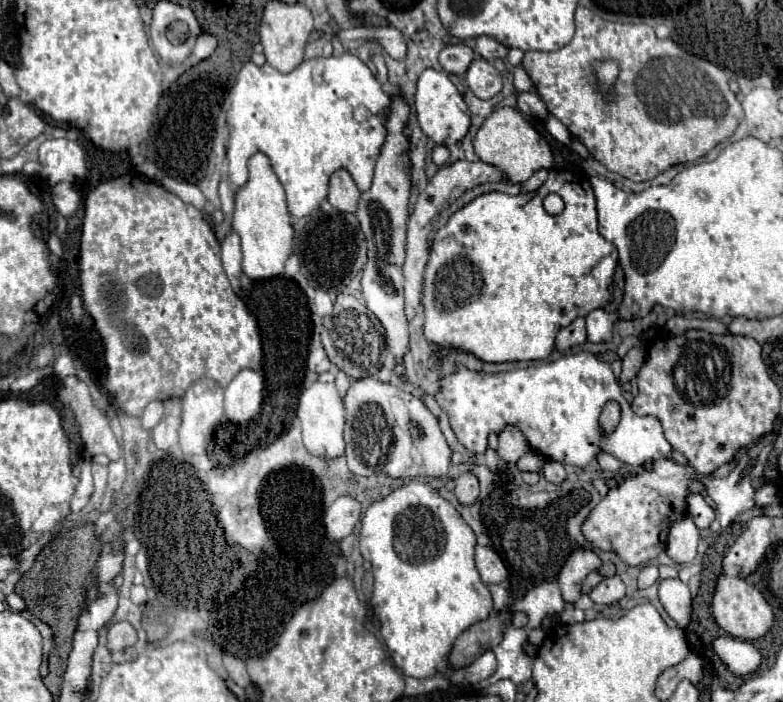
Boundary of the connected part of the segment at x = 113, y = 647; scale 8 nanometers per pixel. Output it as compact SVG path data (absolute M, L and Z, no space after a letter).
M117 621L107 627L107 649L109 651L123 651L125 647L135 645L137 631L127 621Z

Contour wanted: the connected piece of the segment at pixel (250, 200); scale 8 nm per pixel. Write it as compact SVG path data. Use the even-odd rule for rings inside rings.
M257 151L247 161L249 179L235 195L233 231L241 237L243 249L243 273L249 279L269 279L283 273L283 265L293 249L293 225L291 213L287 211L287 199L283 185L279 183L275 171L271 171L271 161L267 155Z

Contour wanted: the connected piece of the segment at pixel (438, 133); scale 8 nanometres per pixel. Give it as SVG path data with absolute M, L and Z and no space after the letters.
M435 69L423 71L423 75L417 81L415 109L417 109L417 119L423 133L431 137L435 143L441 143L441 145L457 143L469 131L471 111L467 103L463 101L461 93L457 91L457 87L451 83L451 79L443 71L435 71Z

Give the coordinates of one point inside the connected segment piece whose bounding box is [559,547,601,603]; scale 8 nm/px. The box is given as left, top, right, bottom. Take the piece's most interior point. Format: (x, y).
(581, 562)

